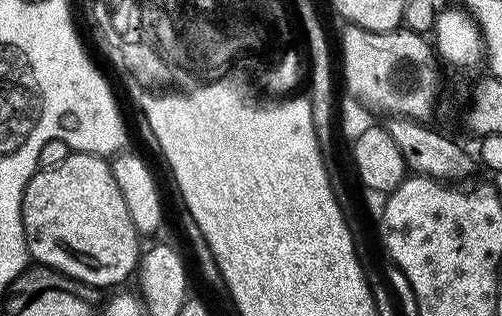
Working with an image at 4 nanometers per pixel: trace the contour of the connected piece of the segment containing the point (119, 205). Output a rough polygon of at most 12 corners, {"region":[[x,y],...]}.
{"region":[[73,151],[22,198],[35,263],[112,290],[142,245],[113,165]]}

